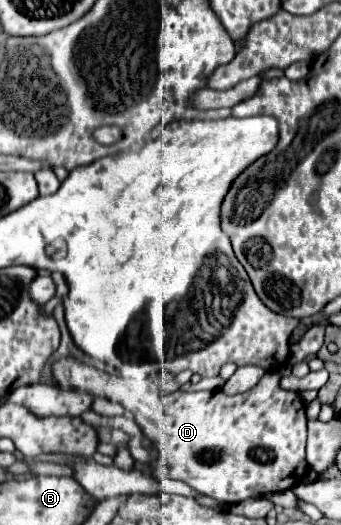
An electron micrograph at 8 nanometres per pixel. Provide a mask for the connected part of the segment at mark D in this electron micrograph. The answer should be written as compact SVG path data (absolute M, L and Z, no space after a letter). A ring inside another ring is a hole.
M70 356L54 362L52 378L58 384L58 388L84 390L92 396L100 396L100 398L106 398L110 402L118 402L120 406L124 406L132 414L132 418L136 420L136 424L140 426L144 436L152 442L158 452L162 452L159 457L168 462L170 478L182 480L188 486L196 488L198 492L202 492L210 498L216 498L220 502L226 502L230 506L230 504L238 504L238 502L254 498L254 496L290 490L308 472L306 404L304 404L300 392L280 388L278 372L266 372L262 376L262 380L252 390L248 390L244 394L234 394L234 396L228 396L222 390L212 390L212 392L176 390L172 394L162 394L160 386L149 380L150 375L162 370L162 366L156 362L122 362L120 368L114 368L112 364L106 364L92 356L88 356L88 358L94 360L92 366L86 366L84 362L70 358ZM141 378L147 379L144 384L142 384Z

